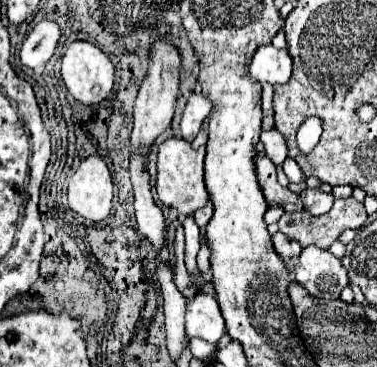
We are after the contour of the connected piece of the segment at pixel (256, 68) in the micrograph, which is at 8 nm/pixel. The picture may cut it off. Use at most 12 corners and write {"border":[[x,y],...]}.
{"border":[[262,45],[250,73],[260,83],[286,83],[292,57],[286,49]]}

